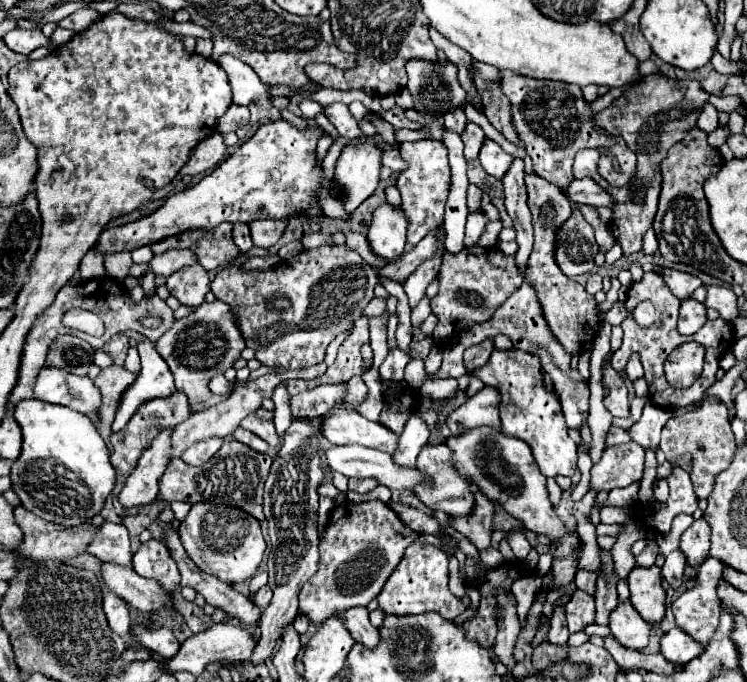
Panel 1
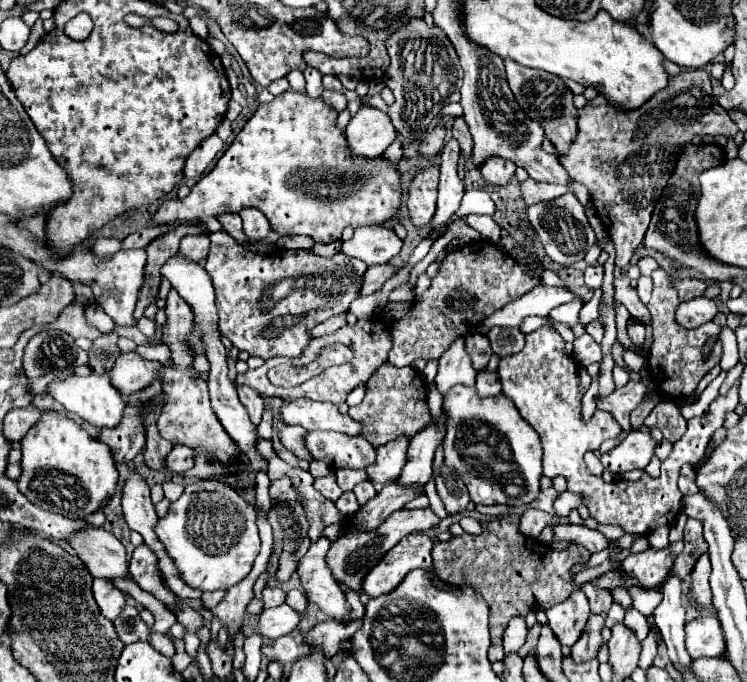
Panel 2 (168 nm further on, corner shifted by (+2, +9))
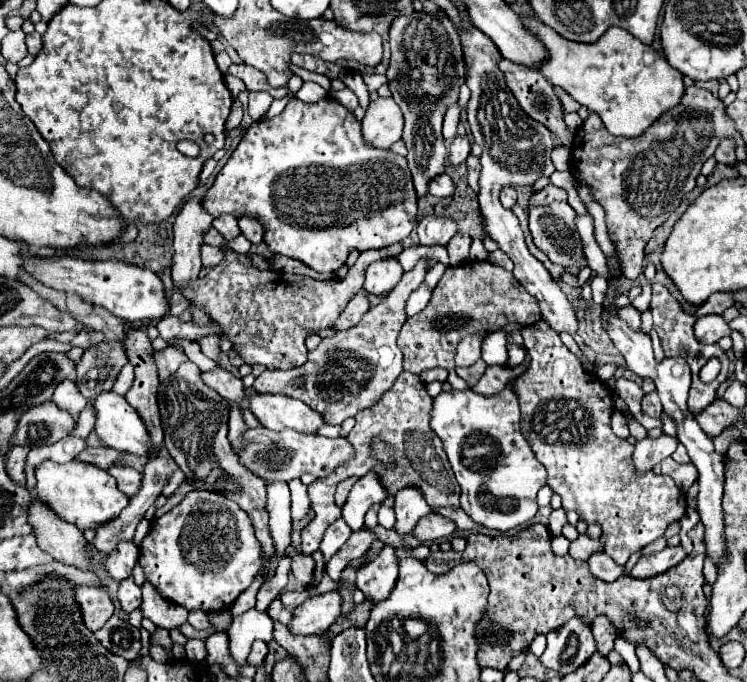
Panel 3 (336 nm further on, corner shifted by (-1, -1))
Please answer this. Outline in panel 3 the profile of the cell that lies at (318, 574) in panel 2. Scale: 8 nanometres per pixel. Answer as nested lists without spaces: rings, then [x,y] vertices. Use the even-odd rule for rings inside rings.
[[[289,544],[289,546],[285,548],[285,554],[283,554],[283,556],[291,560],[291,572],[293,572],[293,576],[295,576],[297,580],[301,580],[303,584],[309,584],[311,578],[313,578],[313,566],[315,566],[313,558],[297,552],[297,550],[293,548],[293,544]]]

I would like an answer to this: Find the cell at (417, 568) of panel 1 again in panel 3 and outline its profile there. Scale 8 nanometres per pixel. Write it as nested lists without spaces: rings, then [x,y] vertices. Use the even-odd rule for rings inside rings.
[[[383,546],[373,562],[357,568],[355,584],[375,604],[385,600],[397,582],[397,556],[395,548]]]

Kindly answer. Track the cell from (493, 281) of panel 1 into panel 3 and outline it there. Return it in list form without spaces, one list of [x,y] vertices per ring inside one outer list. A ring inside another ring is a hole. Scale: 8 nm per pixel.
[[[487,260],[471,262],[467,266],[447,268],[443,278],[433,290],[427,308],[411,318],[401,328],[399,348],[403,352],[403,370],[411,374],[421,374],[431,368],[447,368],[449,380],[455,374],[455,348],[467,336],[475,332],[501,330],[505,324],[517,322],[531,326],[541,320],[541,310],[537,300],[525,292],[525,288],[515,282],[513,274],[501,266],[493,266]]]

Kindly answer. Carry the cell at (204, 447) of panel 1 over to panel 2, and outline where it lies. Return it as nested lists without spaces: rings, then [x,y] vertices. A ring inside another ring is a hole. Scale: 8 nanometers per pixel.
[[[174,446],[166,458],[166,466],[176,474],[188,472],[194,466],[194,452],[190,452],[190,446]]]

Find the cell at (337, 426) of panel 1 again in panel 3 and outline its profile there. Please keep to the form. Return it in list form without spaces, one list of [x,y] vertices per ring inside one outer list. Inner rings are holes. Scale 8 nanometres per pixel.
[[[251,394],[247,400],[253,416],[269,430],[293,428],[303,434],[315,434],[325,424],[315,410],[285,394]]]

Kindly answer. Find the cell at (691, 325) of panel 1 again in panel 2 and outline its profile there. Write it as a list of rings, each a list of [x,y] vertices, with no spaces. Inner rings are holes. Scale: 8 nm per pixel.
[[[698,296],[698,298],[692,298],[688,302],[680,302],[678,304],[676,320],[684,328],[698,328],[700,324],[712,320],[716,312],[718,312],[718,308],[716,308],[712,298]]]

